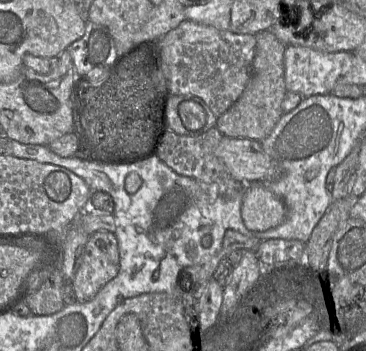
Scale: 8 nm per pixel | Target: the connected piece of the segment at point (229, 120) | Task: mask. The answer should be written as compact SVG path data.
M261 31L255 35L255 57L250 81L238 100L225 113L217 117L216 127L223 136L262 141L271 133L283 115L282 101L287 92L284 68L286 46L270 31Z

